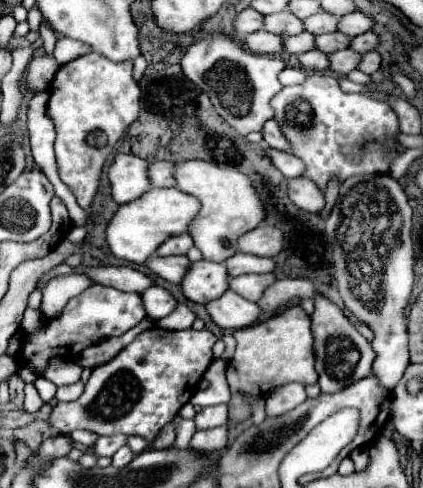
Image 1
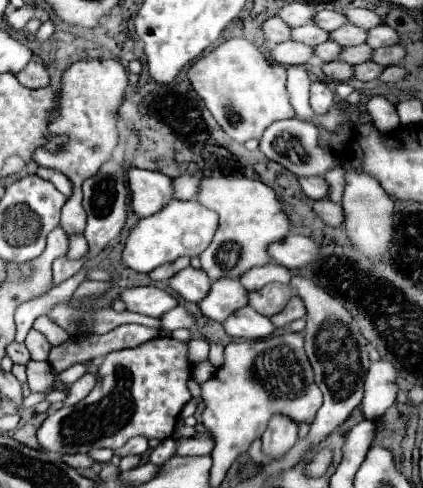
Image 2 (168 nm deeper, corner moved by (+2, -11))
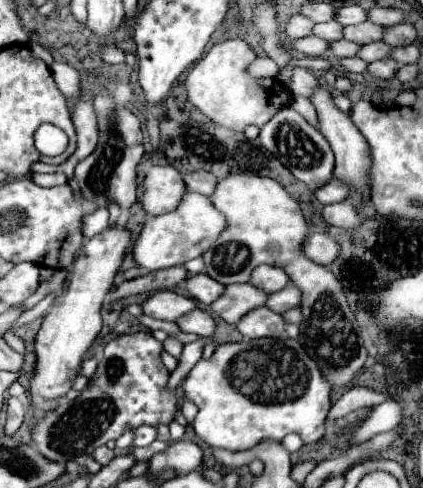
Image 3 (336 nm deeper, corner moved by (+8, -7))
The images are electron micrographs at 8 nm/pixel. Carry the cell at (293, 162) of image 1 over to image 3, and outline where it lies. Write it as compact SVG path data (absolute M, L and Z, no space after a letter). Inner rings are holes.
M332 178L332 182L328 182L324 188L318 188L314 192L314 196L322 202L322 204L336 204L336 202L344 202L350 198L350 186L344 184L342 180Z

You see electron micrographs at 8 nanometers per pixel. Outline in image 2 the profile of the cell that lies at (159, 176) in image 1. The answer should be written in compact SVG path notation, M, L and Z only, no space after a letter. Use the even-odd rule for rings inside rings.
M178 176L178 178L172 180L172 188L174 188L174 198L190 200L190 198L196 196L198 178L194 178L194 176Z

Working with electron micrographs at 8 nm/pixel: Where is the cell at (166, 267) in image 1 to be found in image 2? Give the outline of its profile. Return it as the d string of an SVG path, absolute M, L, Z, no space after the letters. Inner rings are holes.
M184 268L168 280L168 286L172 290L176 290L188 302L202 300L202 296L206 296L210 284L212 282L206 276L206 272L204 270L194 270L194 268Z

